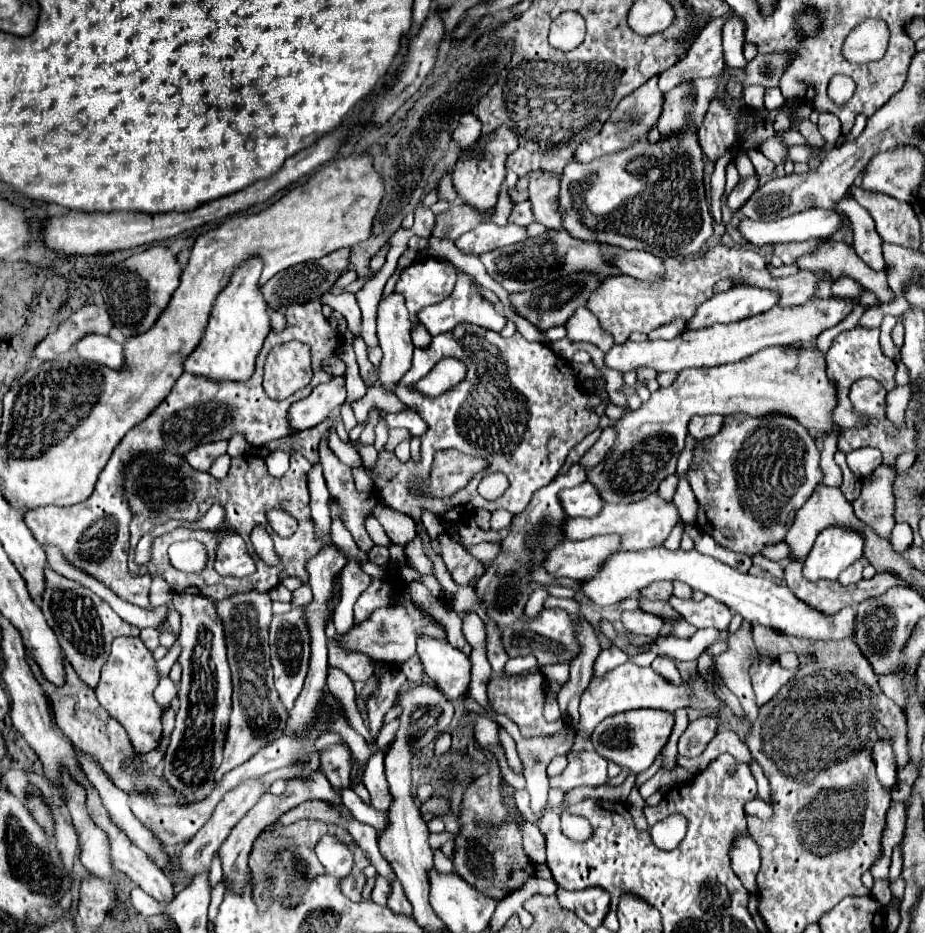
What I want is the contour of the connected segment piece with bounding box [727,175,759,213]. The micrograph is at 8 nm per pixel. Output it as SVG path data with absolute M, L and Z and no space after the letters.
M749 177L745 181L739 181L739 185L733 189L733 193L727 197L727 207L731 213L737 213L741 209L741 205L745 205L745 201L749 201L749 197L755 193L759 185L759 177Z

